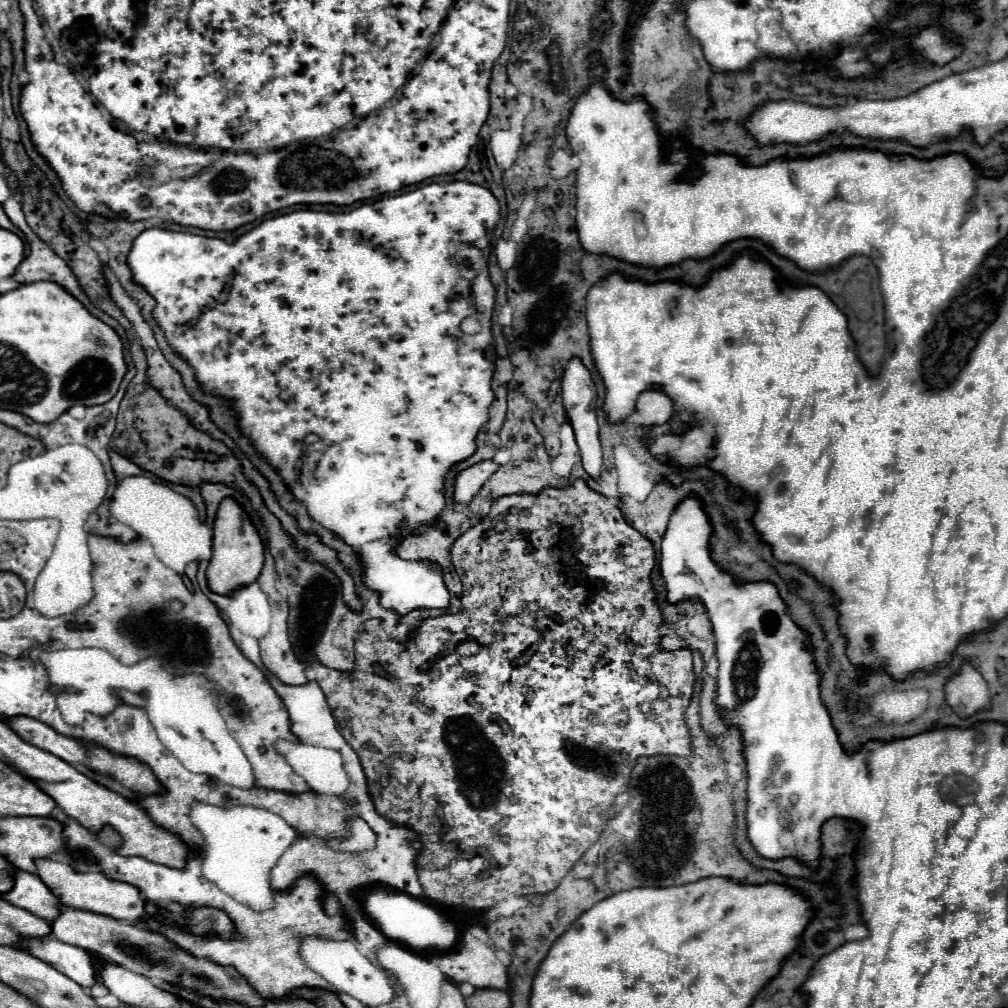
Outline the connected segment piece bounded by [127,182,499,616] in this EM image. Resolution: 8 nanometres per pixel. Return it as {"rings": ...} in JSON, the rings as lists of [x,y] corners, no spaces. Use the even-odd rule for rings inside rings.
{"rings":[[[433,182],[433,184],[421,186],[421,188],[413,190],[413,192],[401,194],[401,196],[389,196],[389,198],[383,198],[383,200],[377,200],[377,202],[371,202],[371,204],[361,204],[359,208],[355,208],[355,210],[351,210],[351,212],[297,210],[297,212],[289,212],[289,214],[283,214],[283,216],[275,216],[275,218],[269,218],[269,220],[261,222],[257,228],[253,228],[251,232],[243,234],[241,238],[237,238],[237,240],[231,242],[231,244],[227,244],[225,240],[219,240],[219,238],[195,236],[195,234],[189,234],[189,232],[173,232],[173,230],[165,230],[165,228],[149,228],[149,230],[143,230],[143,232],[133,240],[133,246],[131,246],[129,254],[127,254],[127,266],[129,266],[129,270],[131,270],[133,282],[135,282],[137,286],[145,288],[145,290],[155,298],[153,318],[155,318],[155,322],[161,326],[161,330],[165,332],[165,338],[167,338],[169,346],[193,368],[195,378],[197,378],[197,384],[201,386],[201,390],[203,390],[205,394],[223,398],[223,400],[231,406],[231,410],[235,412],[237,426],[239,426],[241,434],[243,434],[245,438],[249,438],[251,444],[253,444],[253,448],[269,462],[269,466],[271,466],[273,470],[277,470],[277,474],[285,480],[285,484],[287,484],[289,492],[293,494],[293,498],[305,502],[307,512],[309,512],[309,518],[315,520],[315,522],[319,522],[323,528],[331,530],[331,532],[337,534],[339,538],[343,538],[343,542],[349,544],[349,546],[357,552],[357,556],[359,556],[359,560],[361,560],[361,570],[363,570],[361,582],[365,584],[365,588],[369,588],[369,590],[373,590],[373,592],[379,594],[379,604],[381,604],[383,608],[393,610],[393,612],[397,612],[399,616],[405,616],[405,614],[409,614],[409,612],[413,612],[413,610],[419,610],[419,608],[427,608],[427,610],[431,610],[431,608],[449,608],[449,600],[451,600],[451,594],[449,594],[449,590],[447,590],[447,586],[445,586],[445,582],[443,582],[443,568],[441,568],[439,564],[433,564],[433,562],[429,562],[429,560],[415,560],[415,562],[413,562],[413,560],[403,560],[403,558],[399,558],[399,556],[395,554],[393,544],[399,544],[407,534],[419,534],[425,526],[429,526],[429,524],[435,522],[435,518],[437,518],[437,516],[441,514],[441,510],[445,508],[445,478],[447,478],[449,468],[451,468],[453,464],[459,464],[459,462],[463,462],[463,460],[467,460],[469,456],[475,454],[475,450],[477,450],[477,444],[475,444],[477,434],[479,434],[479,430],[481,430],[481,428],[487,424],[487,420],[489,420],[489,406],[491,406],[491,402],[493,402],[493,398],[495,398],[495,396],[493,396],[493,388],[491,388],[491,380],[493,380],[493,372],[495,372],[495,360],[493,360],[495,356],[493,356],[493,346],[491,346],[491,342],[493,342],[491,310],[495,303],[496,290],[489,280],[485,256],[489,256],[491,232],[493,232],[497,220],[499,220],[499,202],[497,202],[497,198],[495,198],[487,188],[483,188],[483,186],[479,186],[479,184],[471,184],[471,182],[447,182],[447,184],[437,184],[437,182]],[[465,258],[471,260],[469,266],[463,266],[463,260],[465,260]],[[215,290],[221,290],[221,296],[227,296],[227,300],[225,300],[223,304],[219,304],[219,302],[213,300]],[[479,305],[482,307],[485,306],[487,309],[485,314],[479,314],[479,312],[474,309],[473,306]],[[473,313],[481,320],[483,330],[481,330],[479,334],[475,334],[475,336],[467,336],[467,334],[461,332],[461,322],[468,314],[471,316]],[[203,314],[207,316],[207,334],[197,334],[197,322],[199,322],[199,318],[201,318]],[[191,318],[195,318],[195,320],[193,320],[189,326],[181,326],[181,328],[179,328],[179,320],[185,322],[185,320],[191,320]],[[309,434],[317,434],[319,440],[327,446],[327,450],[325,450],[325,454],[323,454],[323,456],[319,458],[319,462],[317,462],[315,480],[303,478],[301,482],[297,482],[297,480],[295,480],[295,462],[303,456],[303,452],[305,452],[305,438],[307,438]]]}

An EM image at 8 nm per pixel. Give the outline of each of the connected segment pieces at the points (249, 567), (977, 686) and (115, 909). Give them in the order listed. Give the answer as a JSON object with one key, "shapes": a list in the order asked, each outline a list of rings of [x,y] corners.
{"shapes":[[[[225,498],[217,510],[217,518],[215,518],[215,526],[213,526],[213,556],[211,556],[209,568],[207,568],[209,590],[215,594],[227,596],[227,594],[235,592],[237,588],[255,582],[263,568],[263,560],[265,560],[263,542],[261,542],[255,526],[251,524],[251,520],[243,512],[243,508],[233,498]]],[[[963,664],[961,672],[945,684],[945,700],[959,718],[969,718],[991,706],[987,682],[969,664]]],[[[37,858],[35,866],[37,866],[37,876],[41,878],[41,882],[57,896],[57,900],[63,906],[105,914],[129,924],[137,924],[145,916],[145,898],[141,898],[139,890],[131,884],[109,880],[99,870],[83,872],[83,868],[77,868],[71,862],[53,862],[49,858]]]]}

